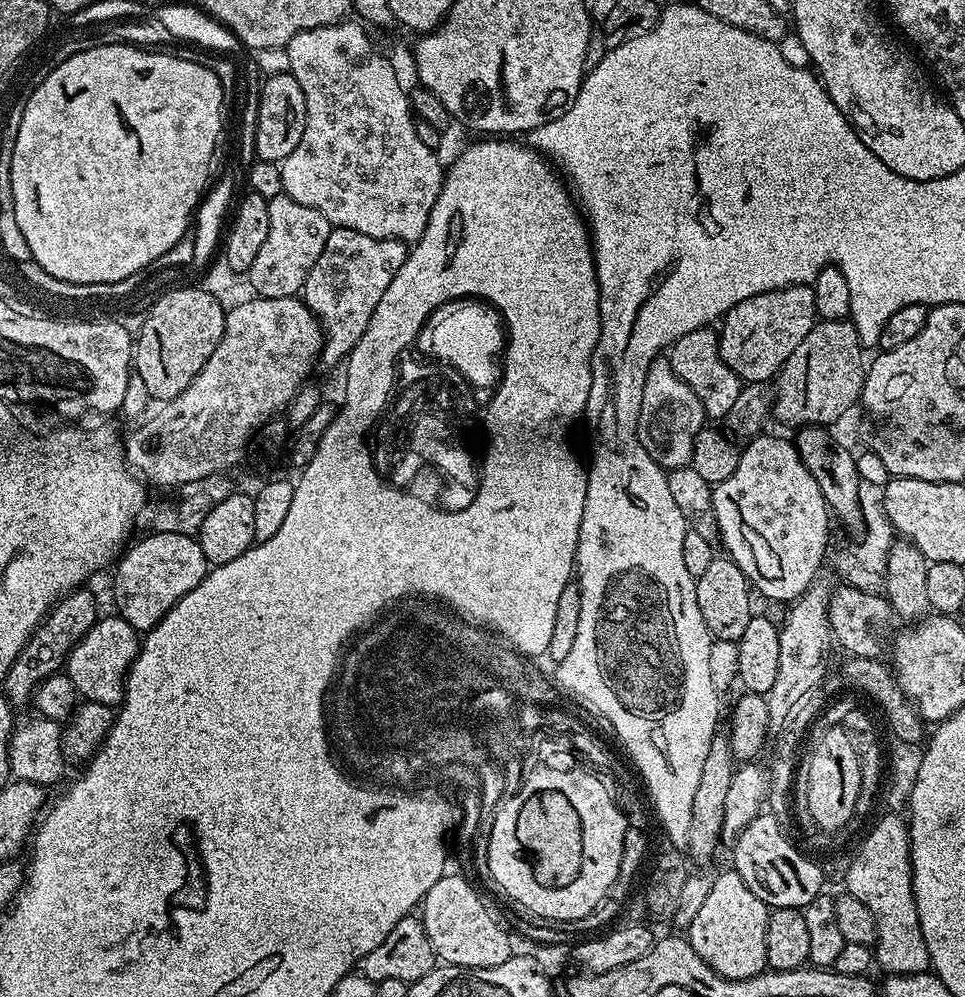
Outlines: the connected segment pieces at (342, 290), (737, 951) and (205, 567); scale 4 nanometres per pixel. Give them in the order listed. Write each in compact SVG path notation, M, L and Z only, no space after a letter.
M333 227L302 289L304 305L316 315L324 330L322 364L340 366L347 361L362 334L366 334L366 326L370 326L382 294L394 282L394 274L406 262L409 251L409 245L403 240L379 240L353 228Z
M727 870L712 881L710 894L702 902L702 910L692 919L686 929L686 939L690 946L719 976L728 980L754 978L754 974L765 971L766 958L766 922L769 907L742 882L734 870Z
M173 532L147 535L127 549L126 555L115 565L116 573L112 576L112 600L120 604L118 614L140 634L148 633L210 571L208 559L202 554L196 536Z

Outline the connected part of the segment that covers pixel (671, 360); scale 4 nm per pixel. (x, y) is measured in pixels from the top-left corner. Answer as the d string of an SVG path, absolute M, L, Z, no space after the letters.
M709 326L682 334L682 338L678 338L667 349L666 359L674 374L678 374L678 378L682 378L682 382L686 382L694 394L698 394L698 402L702 402L705 417L712 422L723 421L737 401L742 381L738 374L734 374L734 370L730 370L730 366L726 366L726 362L722 362L717 329Z

